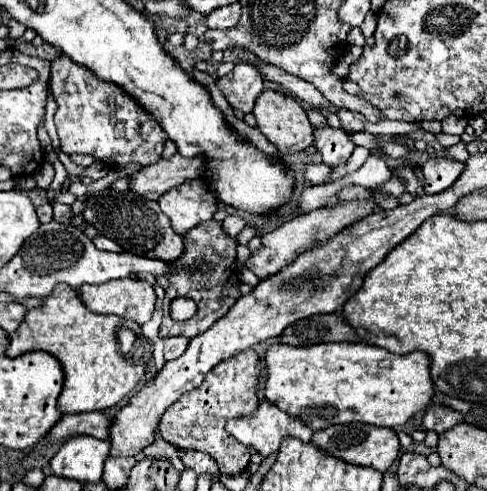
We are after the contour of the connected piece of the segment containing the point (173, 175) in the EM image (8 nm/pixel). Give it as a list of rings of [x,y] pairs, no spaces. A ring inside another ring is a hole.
[[[174,155],[172,159],[162,159],[154,165],[142,167],[140,171],[128,175],[128,189],[138,193],[140,197],[158,201],[162,193],[184,183],[186,179],[196,179],[202,173],[202,159],[186,159],[182,155]]]

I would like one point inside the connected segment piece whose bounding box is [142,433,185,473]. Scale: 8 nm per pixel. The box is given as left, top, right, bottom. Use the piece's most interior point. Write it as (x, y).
(159, 448)

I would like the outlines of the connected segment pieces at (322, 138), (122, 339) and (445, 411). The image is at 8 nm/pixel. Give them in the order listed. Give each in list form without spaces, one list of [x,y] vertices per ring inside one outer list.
[[[332,127],[314,129],[314,145],[316,145],[318,153],[322,155],[322,161],[330,169],[334,169],[338,165],[346,165],[346,161],[350,159],[352,151],[354,151],[354,143],[346,135],[346,131],[332,129]]]
[[[56,285],[46,303],[30,309],[22,325],[10,335],[8,357],[20,357],[28,351],[46,351],[62,363],[64,387],[58,397],[62,415],[106,411],[118,405],[146,375],[152,349],[138,323],[116,317],[96,315],[80,301],[78,291]]]
[[[432,403],[422,419],[422,425],[426,431],[436,431],[438,435],[452,429],[456,423],[462,421],[462,413],[456,413],[448,407],[442,407],[442,405],[436,405]]]

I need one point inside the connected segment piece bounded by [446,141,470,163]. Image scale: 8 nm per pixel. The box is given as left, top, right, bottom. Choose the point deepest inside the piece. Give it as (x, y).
(458, 152)

